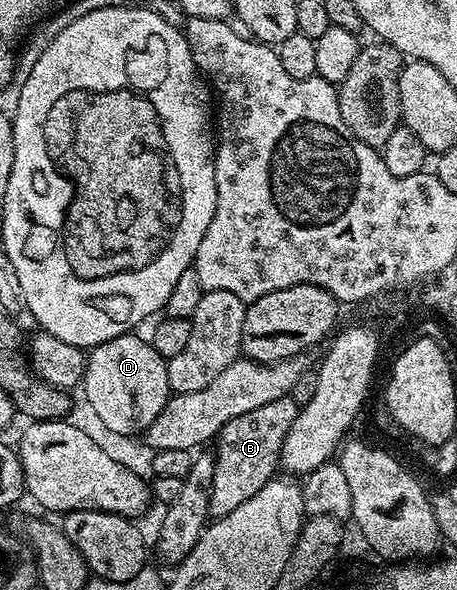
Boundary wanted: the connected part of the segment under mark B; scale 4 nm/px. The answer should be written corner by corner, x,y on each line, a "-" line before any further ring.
287,395
279,398
279,402
267,402
267,406
251,410
251,414
239,414
239,418
231,418
231,422
221,428
215,437
217,452
215,478
209,499
210,517
231,514
235,506
243,506
247,498
259,494
259,490
263,490
263,486
278,475
283,442
298,411
299,405
294,402
292,395

